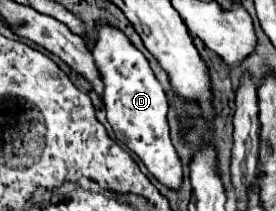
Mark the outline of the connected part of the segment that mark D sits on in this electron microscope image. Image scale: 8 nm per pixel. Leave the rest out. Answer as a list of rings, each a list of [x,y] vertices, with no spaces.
[[[112,26],[100,28],[100,38],[92,50],[92,56],[104,78],[104,106],[116,138],[144,162],[148,172],[160,184],[168,186],[170,190],[180,190],[182,162],[168,134],[168,102],[160,82],[150,70],[148,60],[136,46],[130,44],[130,40],[118,28]]]

